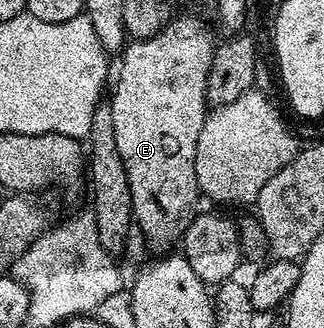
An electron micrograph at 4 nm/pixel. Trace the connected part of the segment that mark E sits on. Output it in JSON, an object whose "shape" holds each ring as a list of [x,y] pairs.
{"shape":[[[181,18],[177,26],[167,24],[147,40],[130,41],[119,58],[121,79],[113,90],[113,99],[108,99],[107,105],[111,108],[111,124],[115,124],[119,160],[123,160],[123,168],[127,168],[133,220],[136,229],[141,229],[142,236],[153,246],[180,243],[199,213],[195,174],[196,145],[207,115],[207,76],[213,67],[214,51],[212,32],[197,18]]]}

